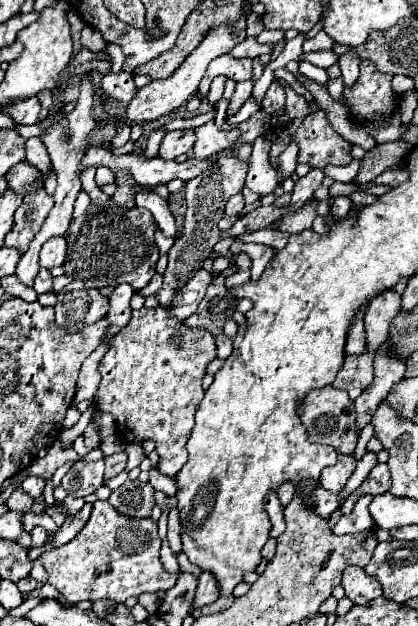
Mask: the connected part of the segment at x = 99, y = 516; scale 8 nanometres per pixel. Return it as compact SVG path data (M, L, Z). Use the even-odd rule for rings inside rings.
M96 500L90 520L80 530L80 534L60 548L46 550L40 560L48 572L46 582L52 584L66 598L66 602L74 604L100 598L124 602L130 596L168 590L174 586L178 576L168 574L162 568L160 544L162 540L158 538L158 526L150 518L126 518L118 514L108 502ZM58 560L68 570L58 570Z

